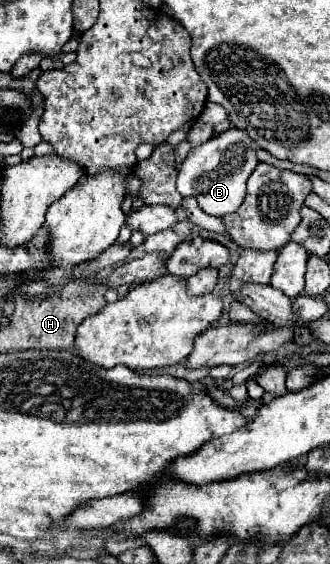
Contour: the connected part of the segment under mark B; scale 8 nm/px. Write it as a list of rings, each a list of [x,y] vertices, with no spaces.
[[[228,129],[222,135],[212,137],[198,149],[192,149],[178,171],[178,193],[182,197],[194,197],[200,209],[212,217],[224,217],[234,213],[246,195],[246,181],[256,169],[252,139],[246,131]]]

